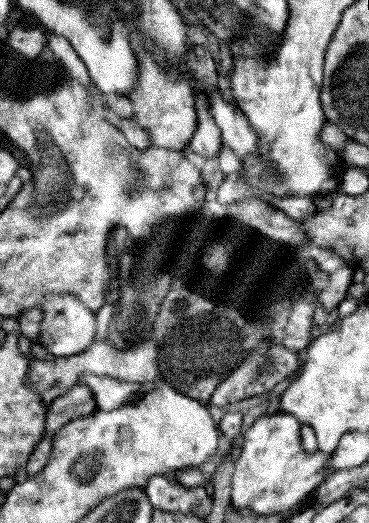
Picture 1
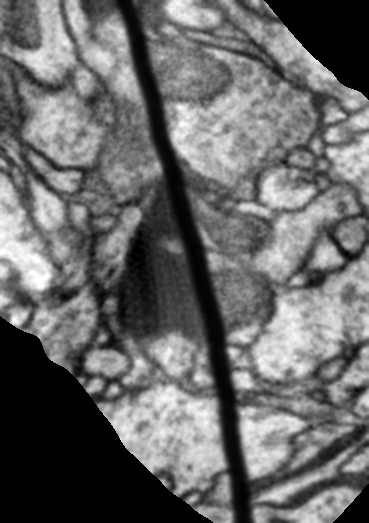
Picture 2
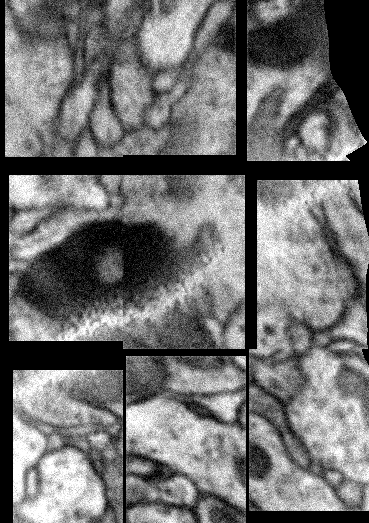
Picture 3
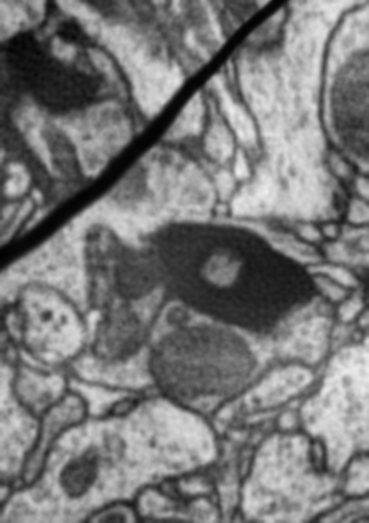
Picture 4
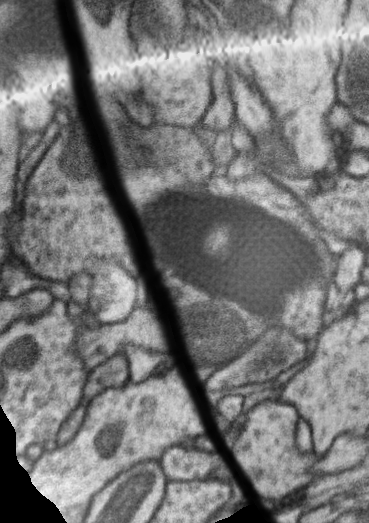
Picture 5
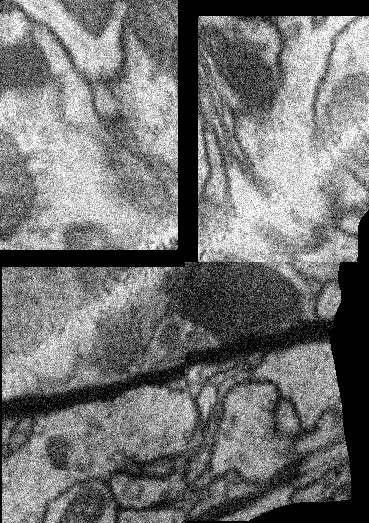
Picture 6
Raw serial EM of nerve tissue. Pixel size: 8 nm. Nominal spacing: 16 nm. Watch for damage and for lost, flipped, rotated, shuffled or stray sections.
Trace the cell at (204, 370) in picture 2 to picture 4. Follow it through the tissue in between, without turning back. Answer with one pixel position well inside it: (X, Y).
(283, 381)

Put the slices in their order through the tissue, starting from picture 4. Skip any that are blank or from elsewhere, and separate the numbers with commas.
4, 3, 1, 5, 2, 6

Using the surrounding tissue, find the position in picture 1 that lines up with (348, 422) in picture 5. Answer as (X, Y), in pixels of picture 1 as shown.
(350, 423)

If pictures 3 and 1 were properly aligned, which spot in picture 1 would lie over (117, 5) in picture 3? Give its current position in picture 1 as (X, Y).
(170, 26)

